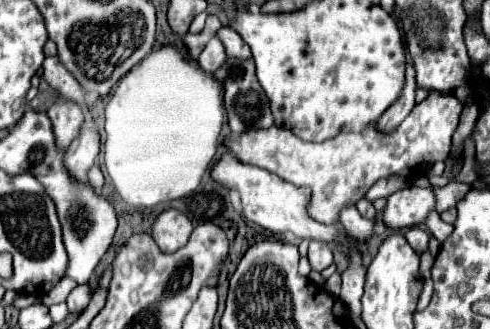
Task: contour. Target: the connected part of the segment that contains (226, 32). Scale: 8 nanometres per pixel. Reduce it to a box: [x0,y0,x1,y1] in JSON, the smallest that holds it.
[216,27,250,59]

